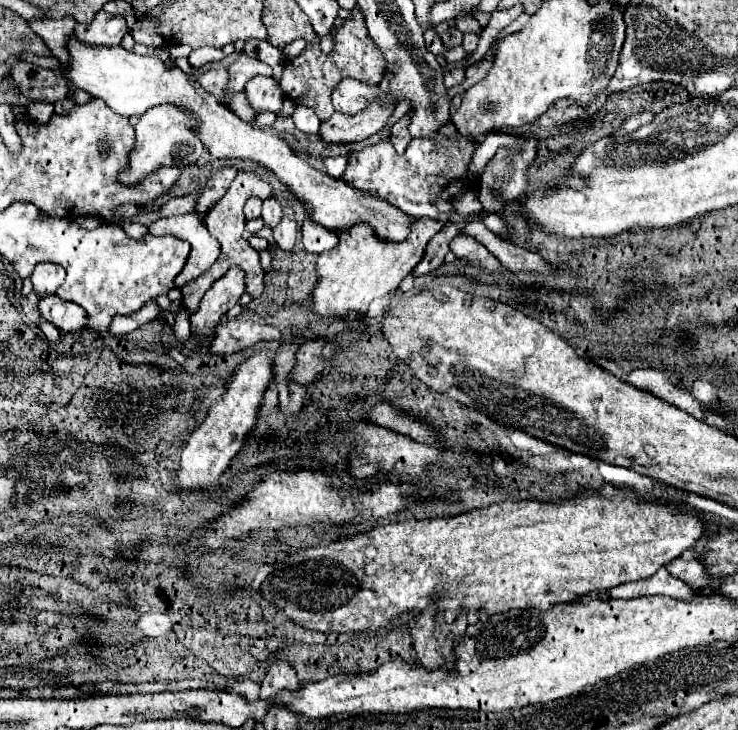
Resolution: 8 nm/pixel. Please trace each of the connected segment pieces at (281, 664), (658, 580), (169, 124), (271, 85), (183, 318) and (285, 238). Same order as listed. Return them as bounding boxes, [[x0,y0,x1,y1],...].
[[261,660,299,698],[609,566,699,600],[119,106,203,186],[245,78,285,114],[173,308,191,342],[273,208,297,252]]

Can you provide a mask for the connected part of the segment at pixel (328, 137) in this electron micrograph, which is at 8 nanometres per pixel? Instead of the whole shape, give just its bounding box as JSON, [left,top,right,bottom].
[319,106,387,146]

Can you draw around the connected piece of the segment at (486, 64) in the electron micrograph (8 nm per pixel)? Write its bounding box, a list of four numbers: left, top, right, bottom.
[447,56,495,98]

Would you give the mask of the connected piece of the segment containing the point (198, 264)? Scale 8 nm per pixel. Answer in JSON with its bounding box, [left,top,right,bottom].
[149,214,219,288]

